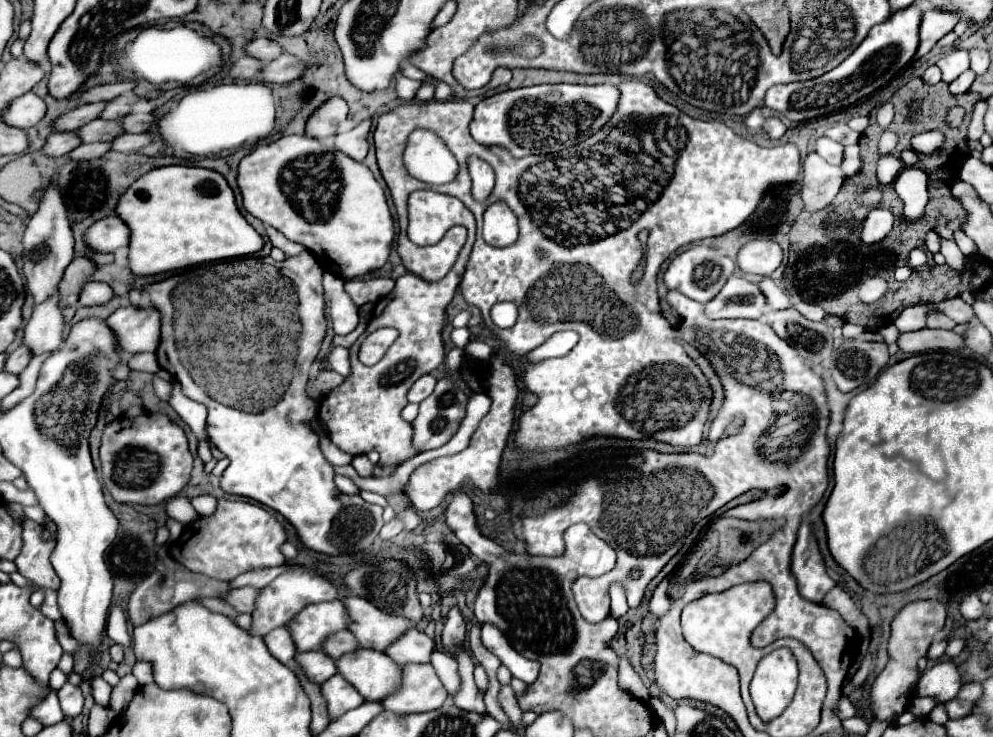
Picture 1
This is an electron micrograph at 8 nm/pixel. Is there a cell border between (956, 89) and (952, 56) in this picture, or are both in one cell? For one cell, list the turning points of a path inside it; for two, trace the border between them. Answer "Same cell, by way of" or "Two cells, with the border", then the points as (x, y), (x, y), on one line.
Two cells, with the border (948, 84), (951, 84), (957, 77), (961, 76), (961, 73), (970, 68)

